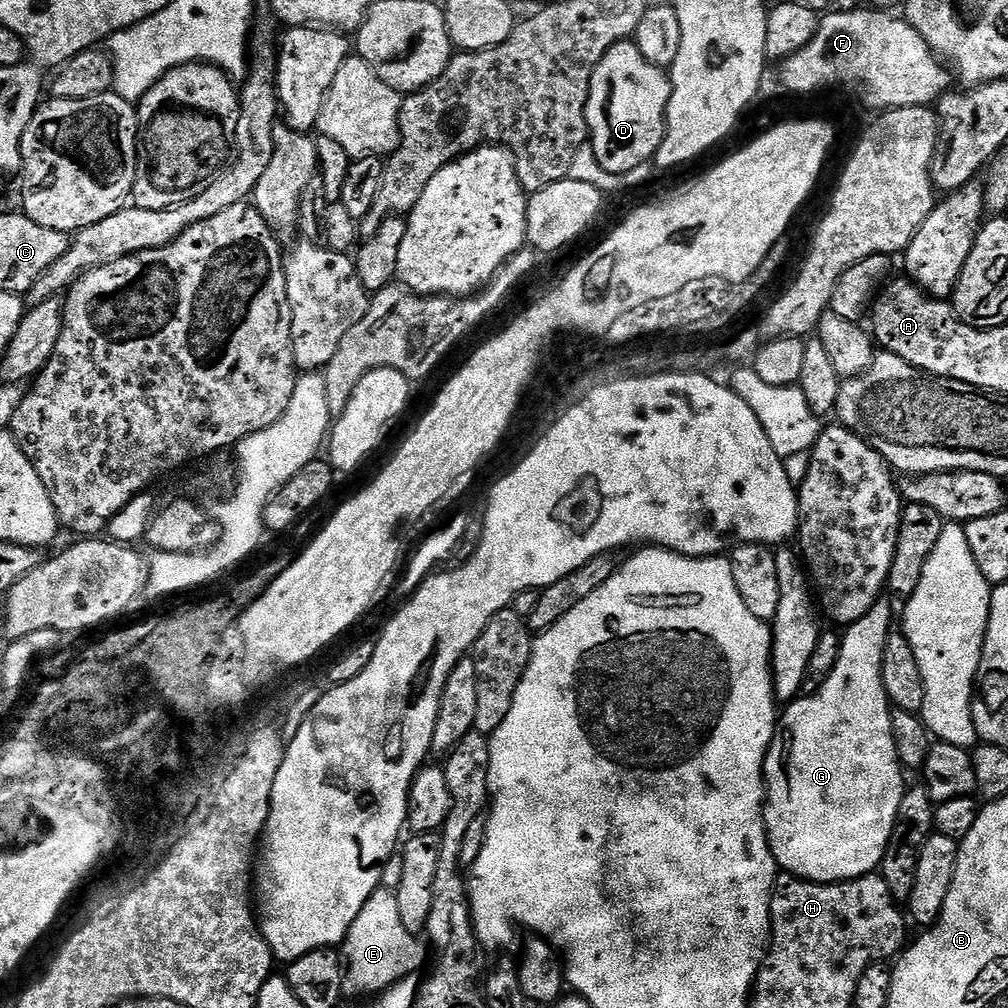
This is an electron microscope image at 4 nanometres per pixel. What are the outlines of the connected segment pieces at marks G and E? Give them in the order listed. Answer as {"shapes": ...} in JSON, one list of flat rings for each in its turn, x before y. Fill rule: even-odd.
{"shapes":[[[877,602,872,609,868,611,862,618,858,618,853,624,847,625,846,631,842,636,842,643,840,646,840,657,838,662,834,666,834,670,828,677,824,679,824,683,821,684,817,692,811,694,801,695,799,698,791,701,787,705,788,708,783,709,782,715,779,717,778,724,778,735,775,740,772,741,771,748,768,749,768,756,764,760,764,778,766,781,766,823,770,833,770,843,772,846,773,852,776,853,776,862,781,869,789,868,792,871,792,874,795,874,797,877,803,878,805,880,815,880,817,884,838,884,842,880,859,880,861,876,867,876,869,874,875,873,877,869,881,867,884,863,884,855,887,854,889,847,892,843,892,831,896,828,896,822,900,818,900,807,902,806,902,798,906,791,906,783,904,784,904,775,906,775,905,769,902,767,902,757,900,754,900,749,898,747,898,736,894,731,894,708,890,703,888,698,888,691,884,685,884,651,888,645,888,637,893,631,892,628,892,608,885,602]],[[381,886,377,888,374,895,371,896,371,898,369,898,366,903,364,903,364,908,358,914,356,921,354,921,354,923,350,926,348,938,342,945,342,955,346,961,346,980,350,985,351,991,353,988,353,990,356,992,372,992,368,994,379,994,384,992,385,989,389,988,390,985,396,984,399,980,403,980,405,976,413,975,413,973,417,971,415,968,420,968,424,964,424,948,416,940,419,940,417,933,408,929,408,921,405,920,404,915,402,914,402,910,398,904,398,898,396,897,395,891,393,891,391,887,387,888,387,886]]]}

